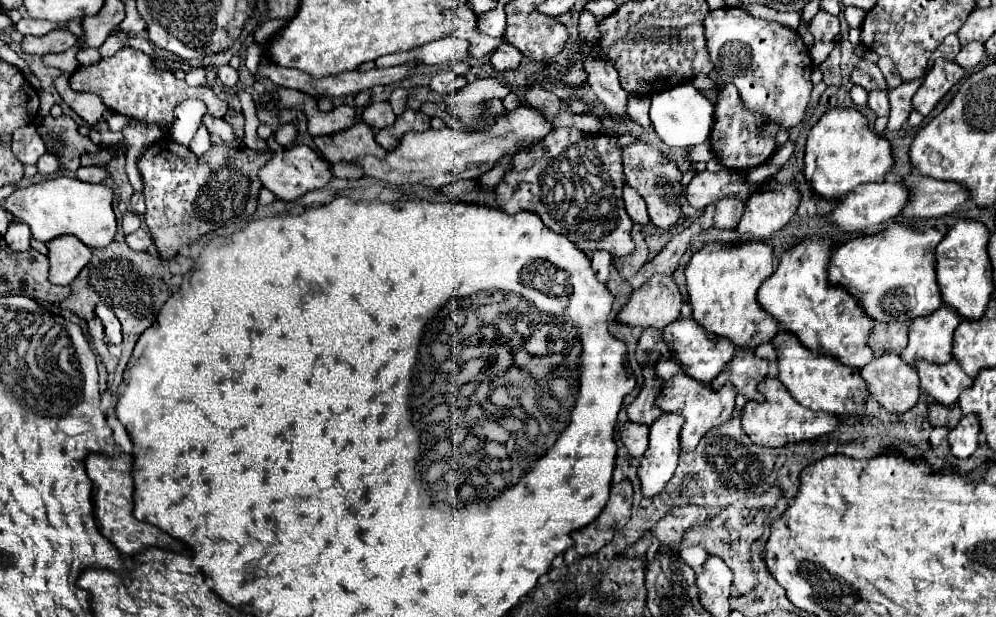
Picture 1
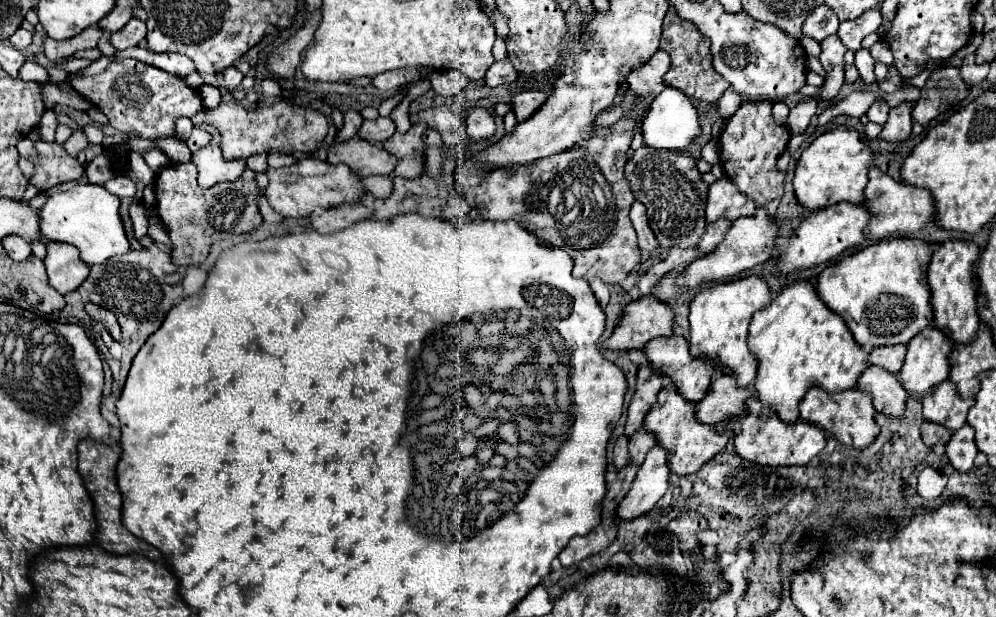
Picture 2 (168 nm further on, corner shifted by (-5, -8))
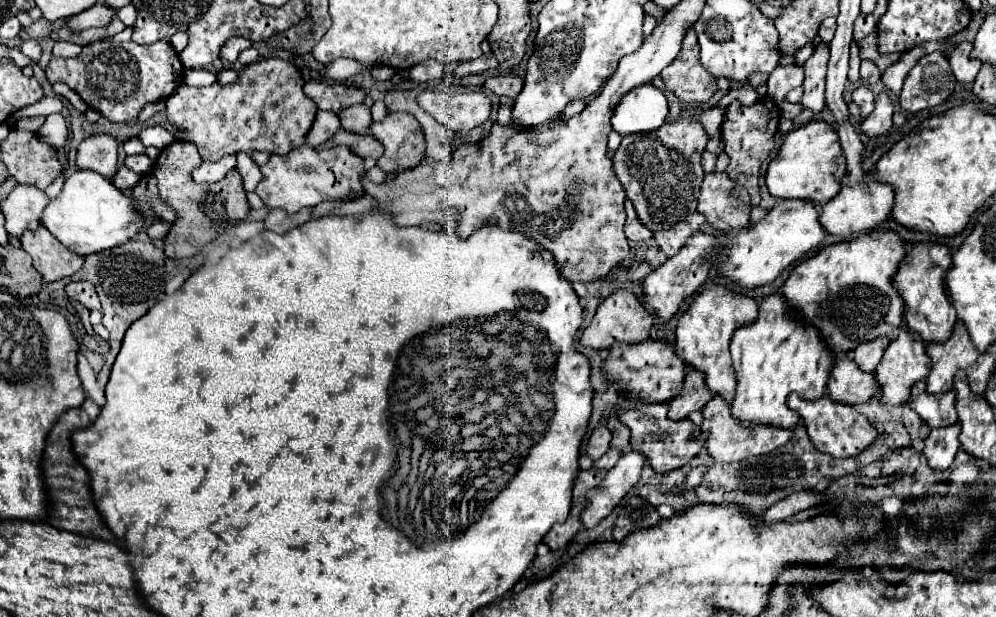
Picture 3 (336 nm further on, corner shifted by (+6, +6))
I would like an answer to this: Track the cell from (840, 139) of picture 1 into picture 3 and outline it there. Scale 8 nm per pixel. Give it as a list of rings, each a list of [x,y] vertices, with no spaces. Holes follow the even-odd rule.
[[[811,120],[805,126],[789,132],[777,158],[769,164],[765,180],[769,192],[777,198],[811,198],[817,204],[825,204],[839,194],[843,176],[845,156],[841,152],[835,128],[823,120]]]

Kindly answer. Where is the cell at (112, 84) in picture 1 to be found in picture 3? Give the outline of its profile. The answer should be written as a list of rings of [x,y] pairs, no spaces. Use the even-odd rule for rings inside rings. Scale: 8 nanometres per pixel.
[[[99,40],[87,44],[75,58],[53,56],[45,72],[51,84],[65,82],[87,102],[87,106],[99,110],[109,122],[135,122],[145,104],[169,98],[183,82],[181,60],[165,40],[149,46]]]

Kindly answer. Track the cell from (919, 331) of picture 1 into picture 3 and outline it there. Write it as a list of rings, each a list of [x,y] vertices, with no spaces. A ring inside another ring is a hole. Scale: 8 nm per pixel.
[[[901,328],[899,336],[891,340],[889,348],[883,354],[881,364],[875,370],[875,378],[881,386],[881,400],[885,404],[901,404],[909,398],[911,386],[919,380],[925,380],[929,376],[929,356],[925,352],[925,340],[921,340],[917,334],[913,334],[907,328]]]

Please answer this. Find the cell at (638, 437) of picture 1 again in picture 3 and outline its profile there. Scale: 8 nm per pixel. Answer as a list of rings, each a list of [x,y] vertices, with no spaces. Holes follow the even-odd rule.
[[[599,426],[595,428],[595,432],[591,434],[589,438],[589,444],[587,444],[587,454],[591,460],[599,460],[607,450],[609,450],[609,444],[611,444],[611,430],[605,428],[605,426]]]

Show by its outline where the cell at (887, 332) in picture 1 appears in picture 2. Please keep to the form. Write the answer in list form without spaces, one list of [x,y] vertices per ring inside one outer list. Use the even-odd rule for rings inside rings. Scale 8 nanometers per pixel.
[[[904,344],[882,346],[882,348],[874,348],[870,352],[870,364],[872,366],[880,366],[886,372],[896,374],[904,364],[904,356],[906,356],[906,346]]]

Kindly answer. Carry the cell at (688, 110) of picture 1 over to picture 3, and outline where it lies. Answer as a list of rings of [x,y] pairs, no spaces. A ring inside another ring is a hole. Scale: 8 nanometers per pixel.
[[[641,84],[617,104],[615,114],[611,118],[613,130],[619,134],[633,132],[651,132],[661,128],[667,122],[669,104],[665,94],[653,84]]]

